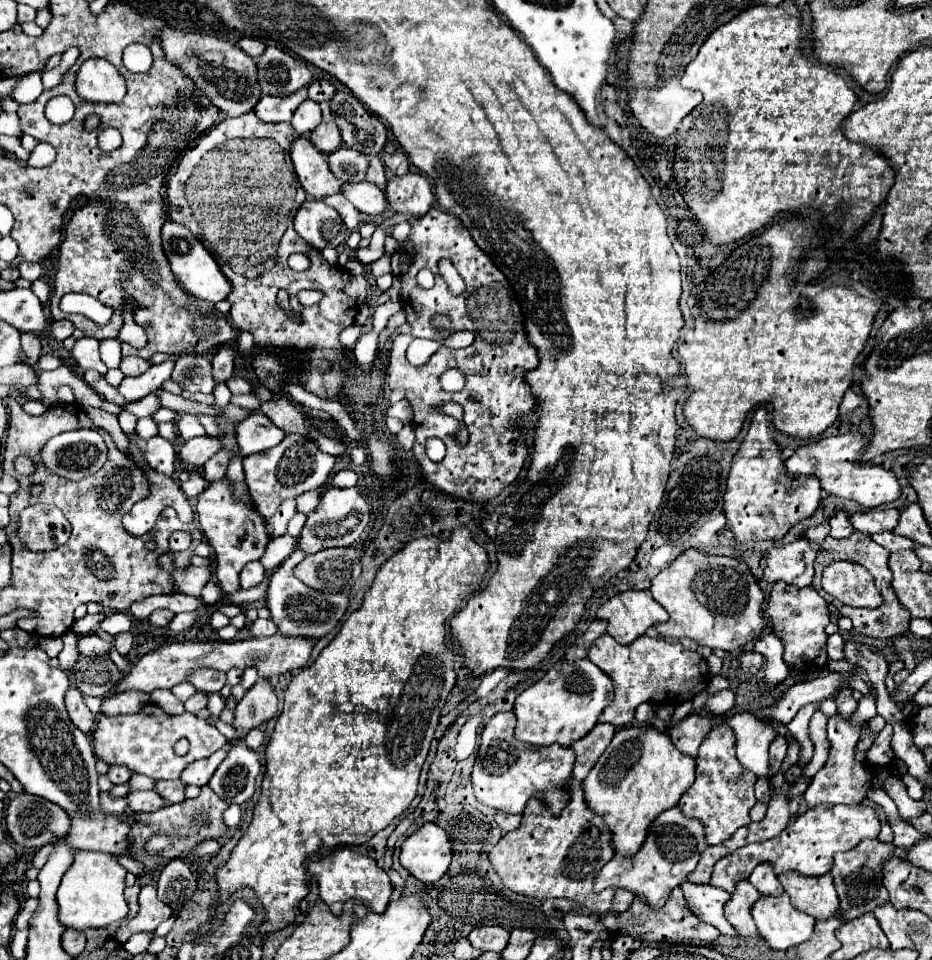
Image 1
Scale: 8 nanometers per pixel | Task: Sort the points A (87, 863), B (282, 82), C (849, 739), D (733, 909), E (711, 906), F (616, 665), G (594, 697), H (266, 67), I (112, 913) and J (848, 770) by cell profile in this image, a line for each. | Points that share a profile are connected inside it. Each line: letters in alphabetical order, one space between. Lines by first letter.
A I
B H
C J
D
E
F
G

